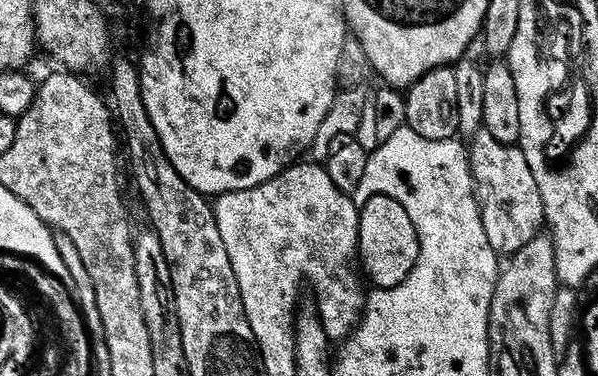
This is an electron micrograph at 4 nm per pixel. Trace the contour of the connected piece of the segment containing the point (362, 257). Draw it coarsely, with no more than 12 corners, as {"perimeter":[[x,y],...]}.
{"perimeter":[[375,195],[360,212],[358,257],[377,290],[417,264],[406,209]]}

